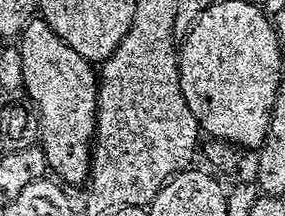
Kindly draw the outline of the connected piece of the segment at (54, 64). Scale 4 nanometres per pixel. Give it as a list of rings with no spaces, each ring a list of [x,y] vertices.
[[[40,16],[23,28],[16,49],[24,64],[24,94],[31,98],[38,115],[40,145],[49,173],[62,184],[85,183],[90,177],[94,126],[98,122],[100,78],[95,67],[80,52],[64,44]]]

